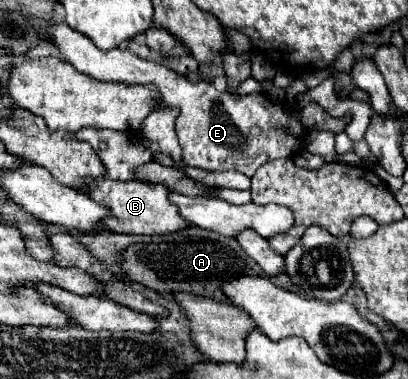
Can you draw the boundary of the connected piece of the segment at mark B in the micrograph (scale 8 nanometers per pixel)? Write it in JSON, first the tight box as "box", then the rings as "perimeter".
{"box":[86,178,190,236],"perimeter":[[[100,178],[88,186],[86,194],[110,210],[110,216],[104,220],[104,226],[112,232],[158,236],[158,234],[172,234],[172,232],[178,232],[178,230],[184,230],[190,226],[180,216],[176,204],[172,204],[168,200],[172,190],[168,190],[164,184],[146,184],[140,180],[120,182],[120,180]]]}

